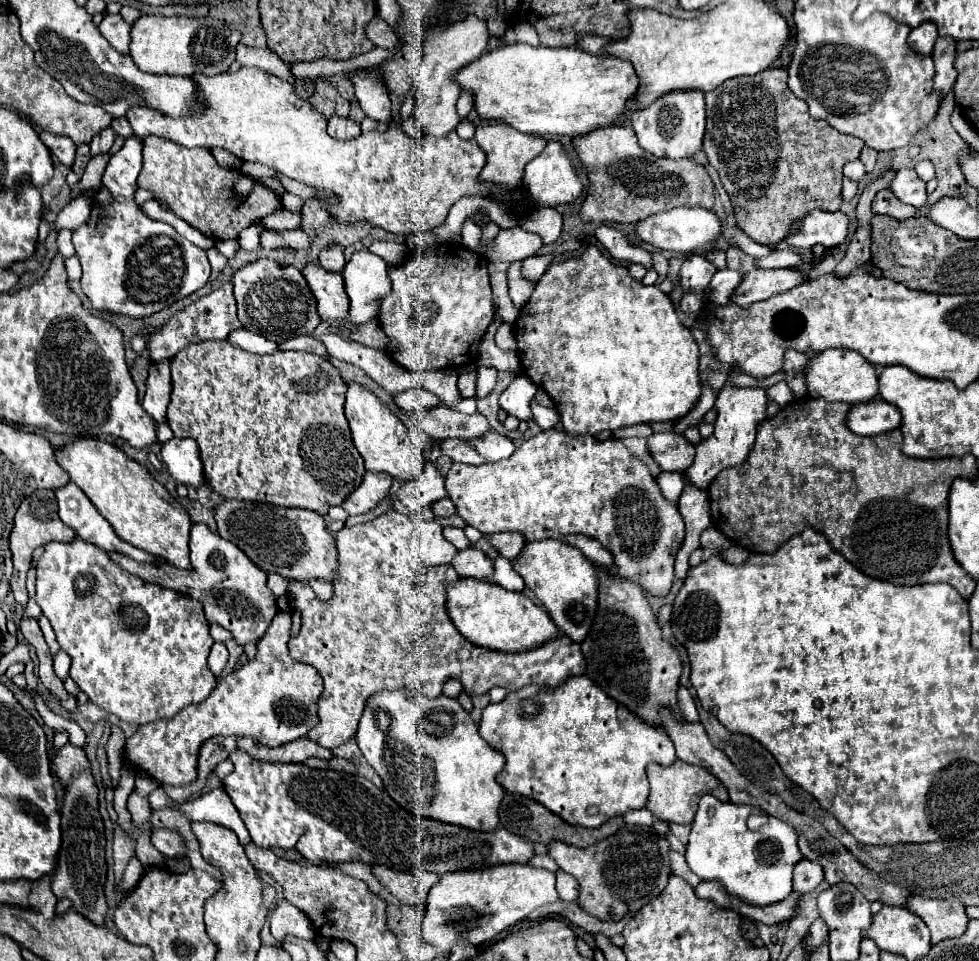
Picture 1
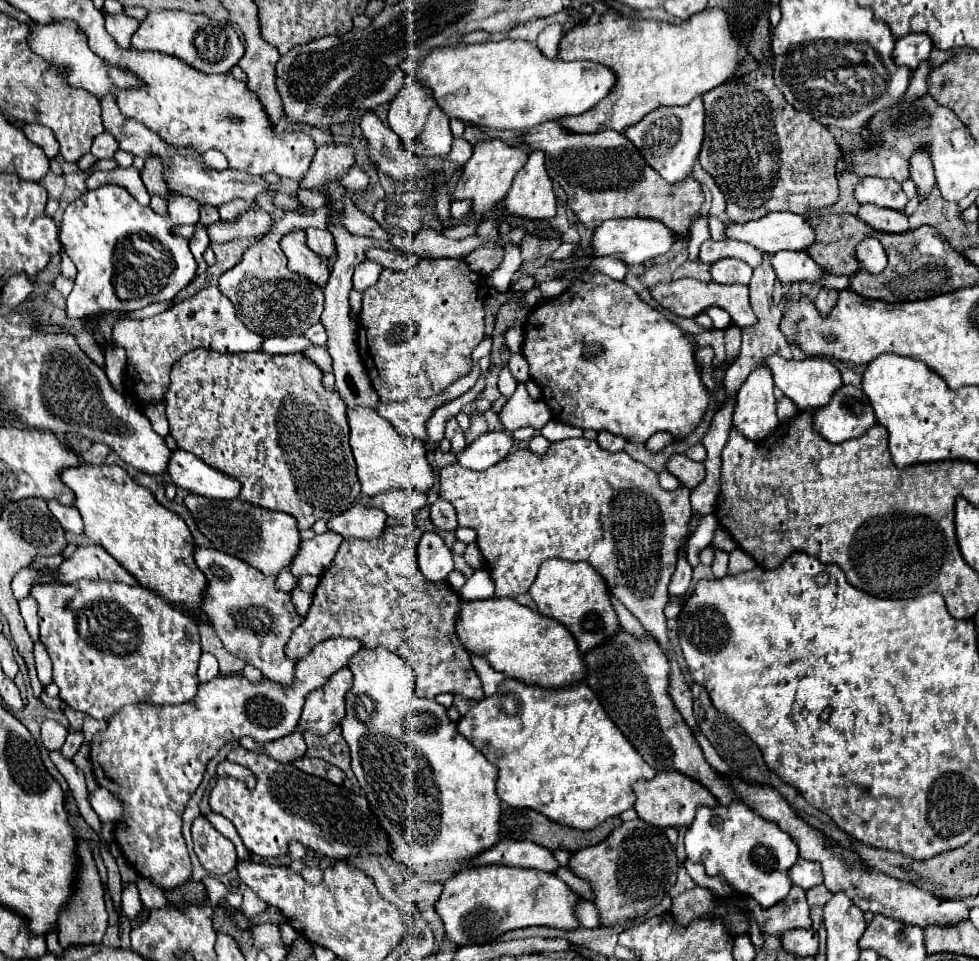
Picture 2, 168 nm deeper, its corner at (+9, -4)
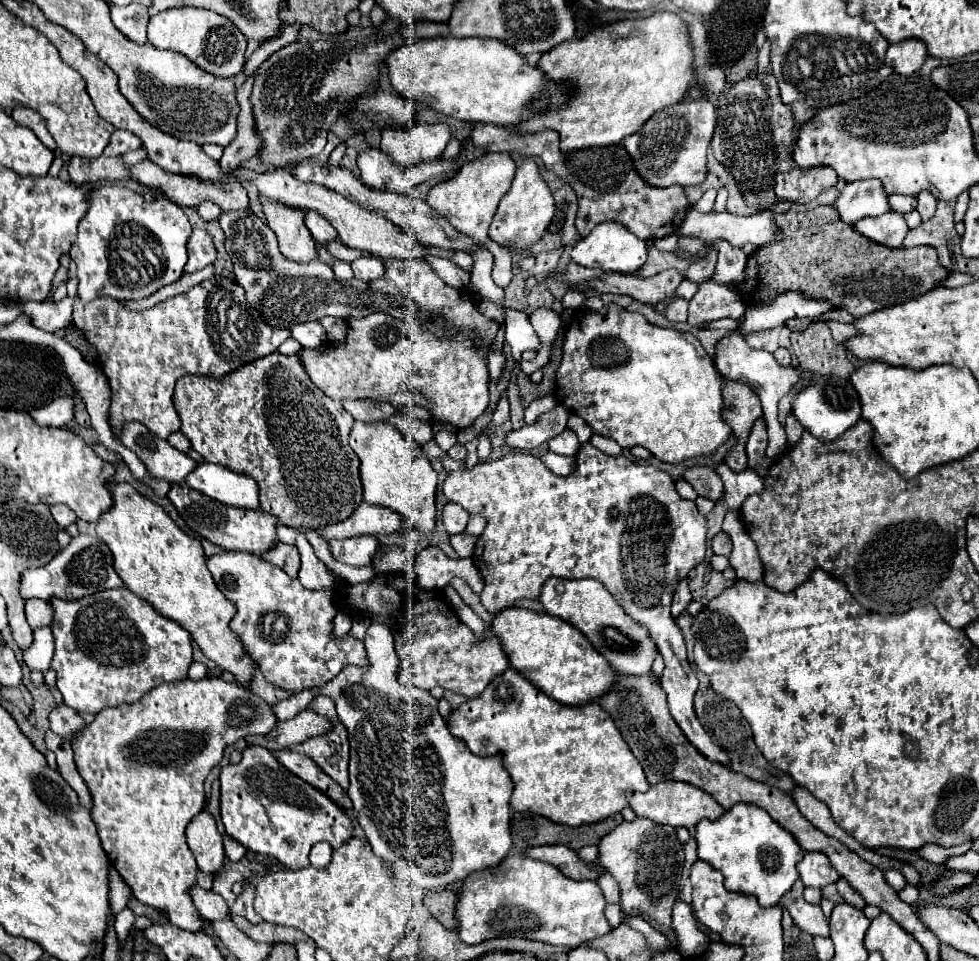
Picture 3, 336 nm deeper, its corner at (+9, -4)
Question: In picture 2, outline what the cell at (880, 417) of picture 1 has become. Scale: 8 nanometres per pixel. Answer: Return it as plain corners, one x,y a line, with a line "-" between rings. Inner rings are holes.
842,386
828,406
814,412
814,428
828,442
844,442
862,436
876,424
870,400
860,388

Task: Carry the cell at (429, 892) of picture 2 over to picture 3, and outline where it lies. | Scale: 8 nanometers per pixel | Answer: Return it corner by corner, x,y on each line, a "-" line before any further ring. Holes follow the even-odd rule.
442,890
442,892
428,892
424,898
424,904
432,912
432,916
448,930
458,928
458,920
454,916
454,908
458,902
458,894
452,890

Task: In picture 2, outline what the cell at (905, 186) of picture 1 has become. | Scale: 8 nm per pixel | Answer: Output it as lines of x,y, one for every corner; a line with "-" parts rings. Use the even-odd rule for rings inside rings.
864,178
854,192
860,204
876,204
892,210
904,210
908,198
902,186
896,180
882,180
882,178

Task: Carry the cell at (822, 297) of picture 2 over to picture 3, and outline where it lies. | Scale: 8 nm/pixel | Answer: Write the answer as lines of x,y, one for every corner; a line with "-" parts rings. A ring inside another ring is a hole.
830,320
830,322
826,322
828,326
830,326
830,330
832,330
832,336
834,336
834,340
838,342
838,344
844,344
848,338
852,338
852,336
858,336
858,330
854,328
854,326
846,326
846,324
842,324
842,322
836,322
836,320

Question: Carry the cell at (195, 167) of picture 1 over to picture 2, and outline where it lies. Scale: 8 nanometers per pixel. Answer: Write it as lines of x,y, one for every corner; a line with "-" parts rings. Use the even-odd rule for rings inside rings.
150,156
146,158
146,166
144,170
140,172
142,176
142,182
146,186
146,190
150,192
150,196
160,196
160,198
168,198
170,196
170,190
168,190
168,184
164,180
164,164
162,164
162,158
160,156

